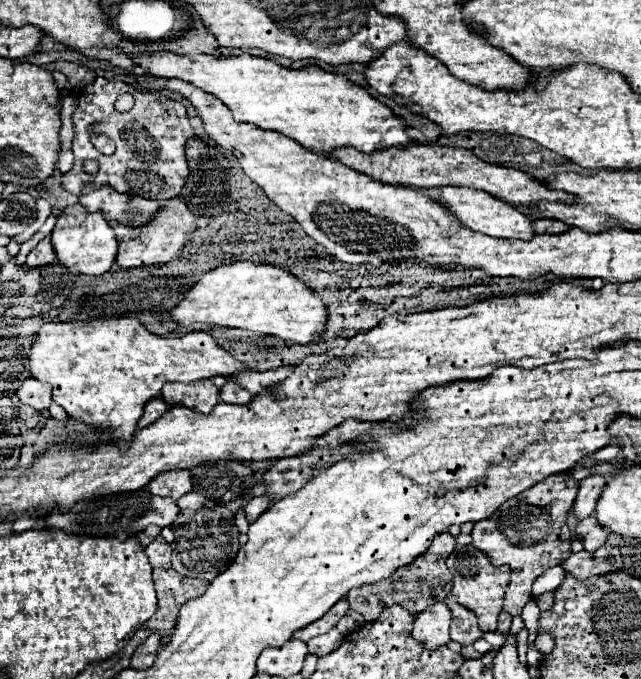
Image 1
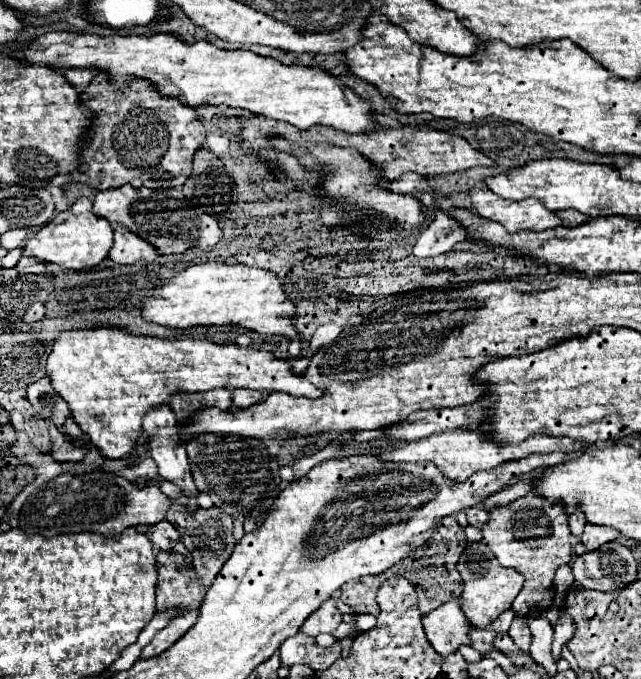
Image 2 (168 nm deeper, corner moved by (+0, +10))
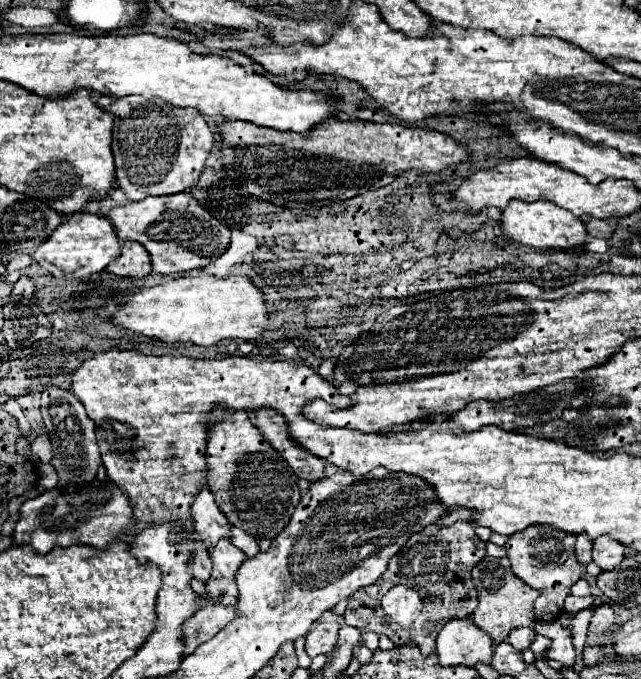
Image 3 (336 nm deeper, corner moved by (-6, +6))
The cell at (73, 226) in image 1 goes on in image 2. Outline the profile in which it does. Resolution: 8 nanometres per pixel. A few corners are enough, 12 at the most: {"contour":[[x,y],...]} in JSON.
{"contour":[[78,198],[24,246],[68,270],[98,266],[112,226]]}

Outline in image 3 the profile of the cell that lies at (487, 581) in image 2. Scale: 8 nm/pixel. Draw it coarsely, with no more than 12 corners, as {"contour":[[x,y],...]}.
{"contour":[[486,556],[472,580],[472,620],[504,642],[536,624],[540,592],[512,574],[508,558]]}

